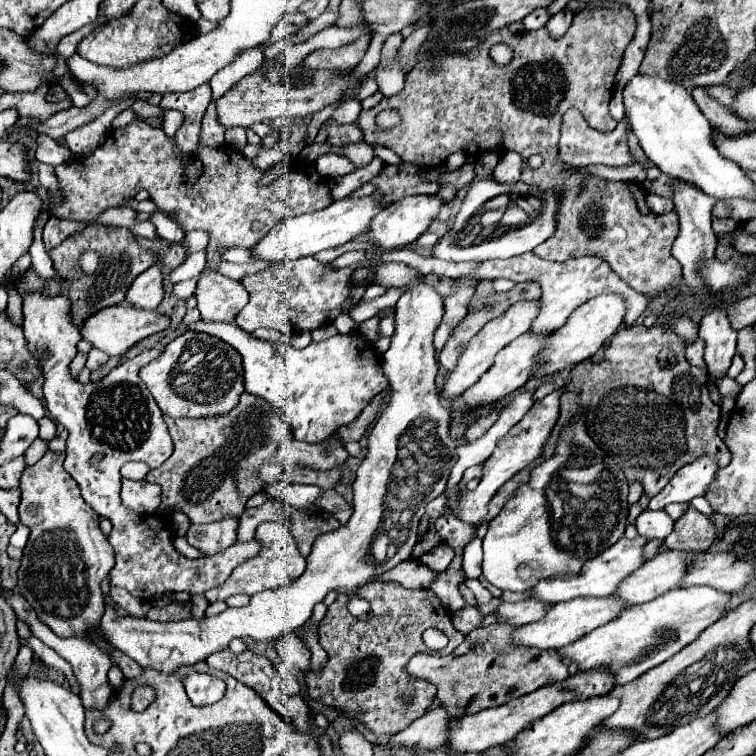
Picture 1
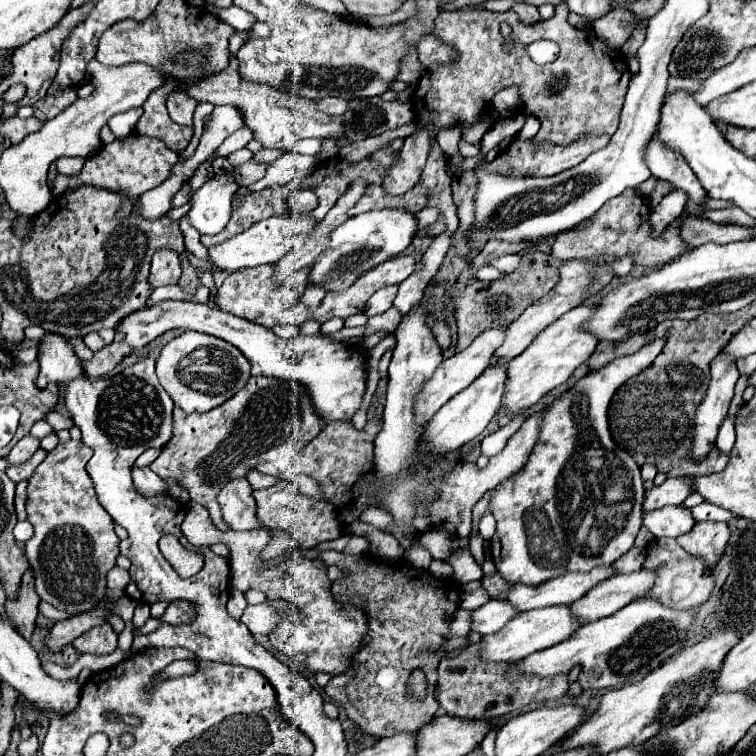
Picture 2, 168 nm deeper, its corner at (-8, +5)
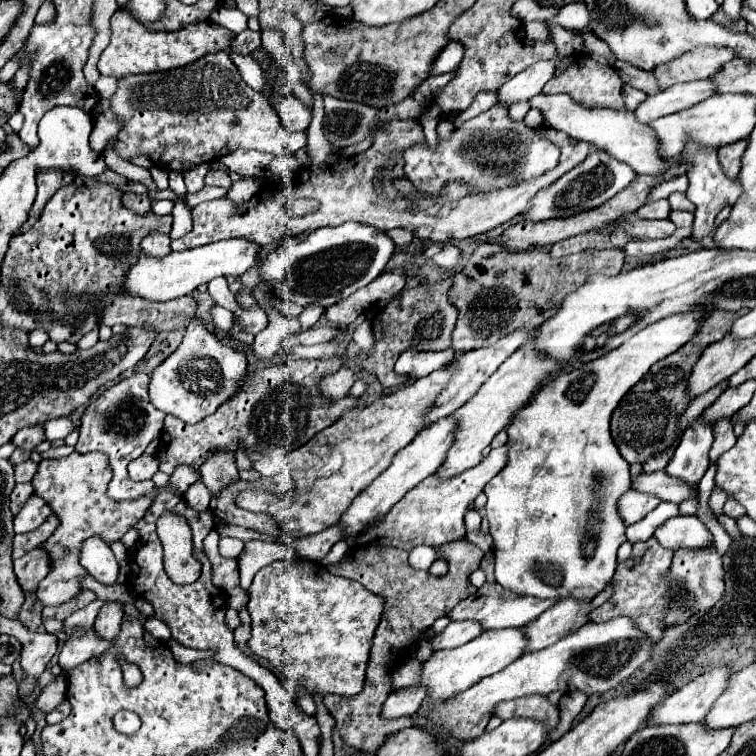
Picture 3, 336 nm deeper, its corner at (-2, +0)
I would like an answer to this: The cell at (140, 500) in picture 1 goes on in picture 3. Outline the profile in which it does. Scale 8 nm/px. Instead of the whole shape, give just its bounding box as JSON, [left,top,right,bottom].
[128,455,158,481]

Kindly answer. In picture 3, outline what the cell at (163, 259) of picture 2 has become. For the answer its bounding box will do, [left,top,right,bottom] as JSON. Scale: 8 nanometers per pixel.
[142,233,170,257]

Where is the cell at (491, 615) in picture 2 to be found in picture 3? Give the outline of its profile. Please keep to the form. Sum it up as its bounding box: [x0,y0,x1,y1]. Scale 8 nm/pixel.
[430,621,484,651]

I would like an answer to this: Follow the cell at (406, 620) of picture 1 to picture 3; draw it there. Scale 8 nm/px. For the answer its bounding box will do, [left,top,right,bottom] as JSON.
[324,539,484,753]

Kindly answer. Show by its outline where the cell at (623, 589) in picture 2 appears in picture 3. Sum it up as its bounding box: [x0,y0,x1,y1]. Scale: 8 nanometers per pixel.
[526,597,592,651]

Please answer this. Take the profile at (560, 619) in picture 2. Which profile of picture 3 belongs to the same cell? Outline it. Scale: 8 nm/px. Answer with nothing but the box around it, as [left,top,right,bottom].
[418,627,528,701]

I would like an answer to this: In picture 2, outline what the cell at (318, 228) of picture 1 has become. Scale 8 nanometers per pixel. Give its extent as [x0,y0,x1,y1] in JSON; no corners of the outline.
[208,214,316,272]

